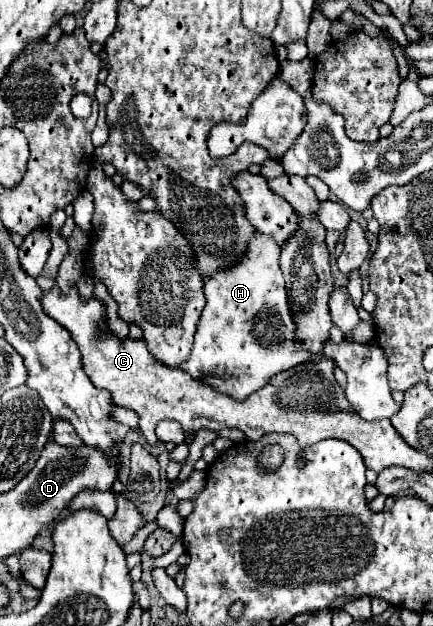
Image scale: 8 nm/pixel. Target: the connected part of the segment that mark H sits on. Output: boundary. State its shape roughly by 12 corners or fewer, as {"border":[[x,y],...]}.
{"border":[[276,242],[206,280],[184,370],[238,400],[308,362]]}

